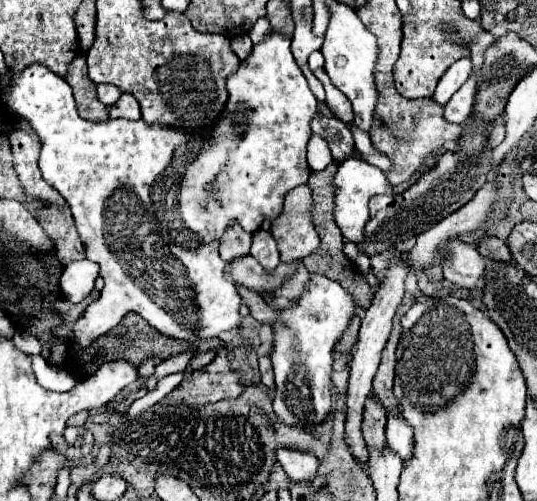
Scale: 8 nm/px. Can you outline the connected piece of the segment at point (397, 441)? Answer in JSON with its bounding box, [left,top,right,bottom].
[385,415,413,463]

